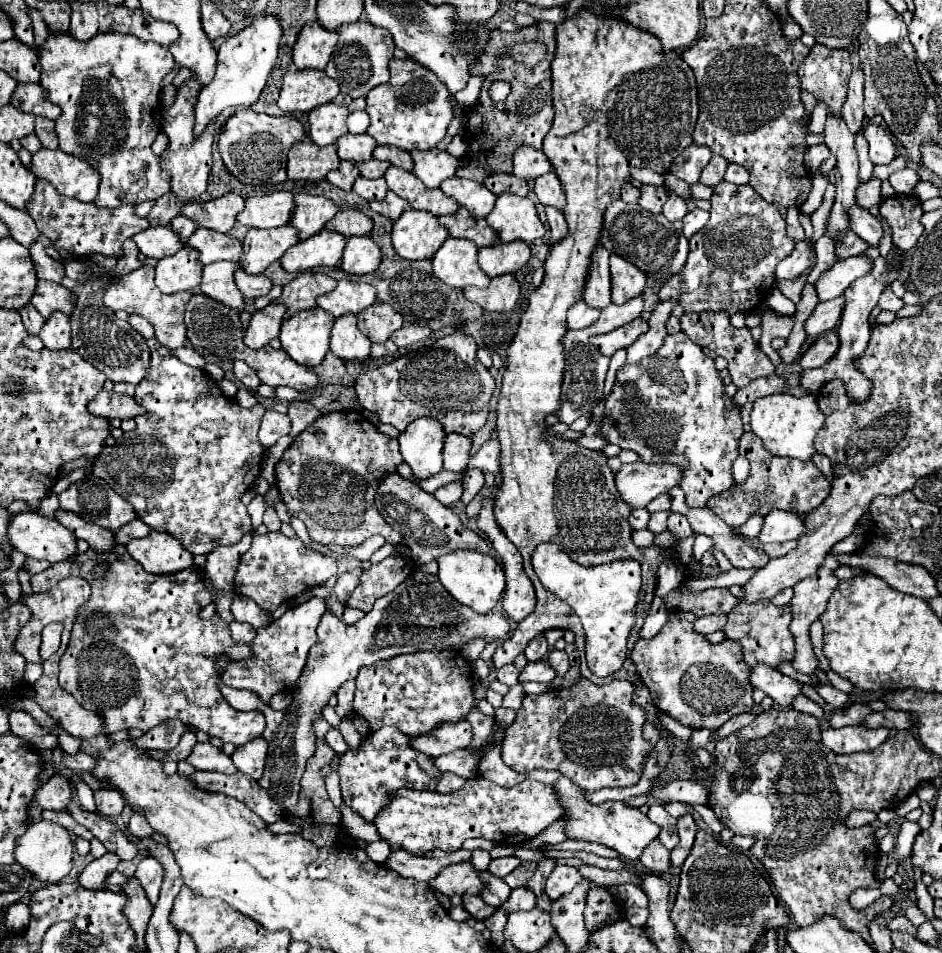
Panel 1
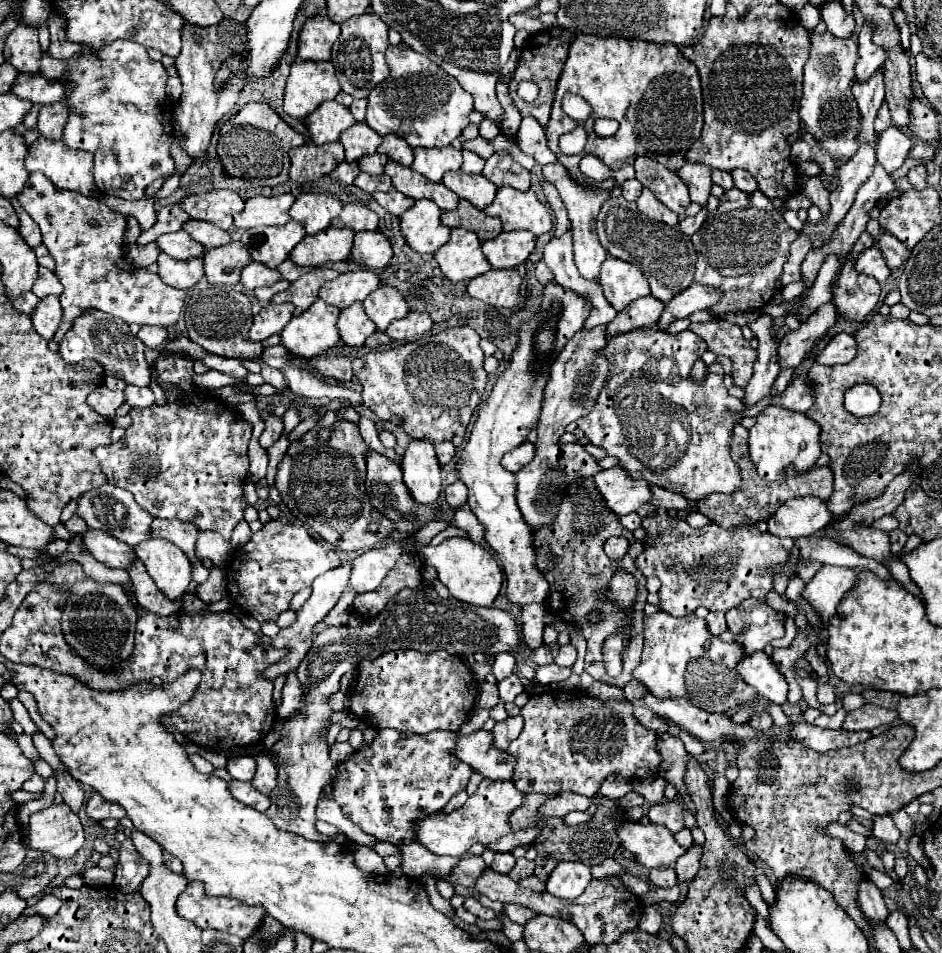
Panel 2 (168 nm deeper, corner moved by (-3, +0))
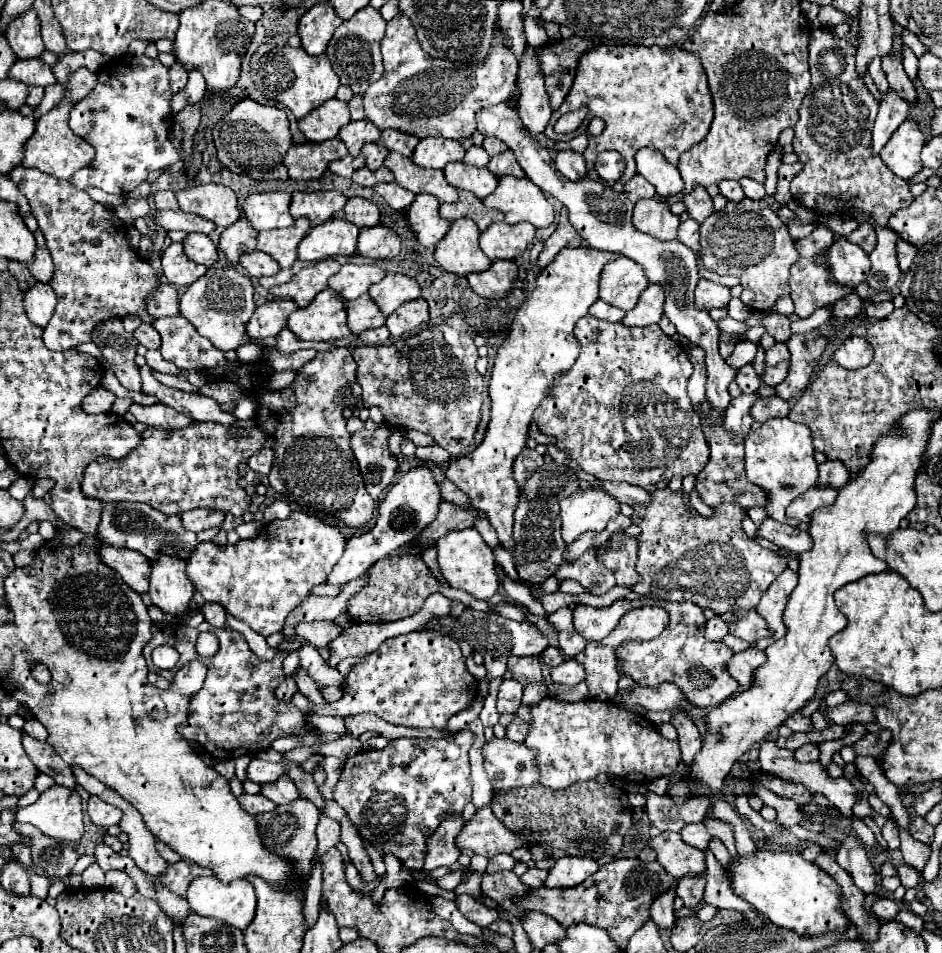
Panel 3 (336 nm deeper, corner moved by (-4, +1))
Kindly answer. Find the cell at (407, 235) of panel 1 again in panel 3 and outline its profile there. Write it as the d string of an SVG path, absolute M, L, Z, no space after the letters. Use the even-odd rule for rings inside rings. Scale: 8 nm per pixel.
M418 194L408 208L410 228L414 230L418 242L426 248L436 246L450 230L450 222L438 214L438 198L432 194Z

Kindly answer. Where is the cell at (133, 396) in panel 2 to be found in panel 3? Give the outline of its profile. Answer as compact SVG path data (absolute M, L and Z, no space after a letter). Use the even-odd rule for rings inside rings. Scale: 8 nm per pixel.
M148 364L140 368L140 374L142 374L142 388L146 394L158 396L166 406L194 418L196 422L214 422L214 424L224 424L224 426L230 426L236 422L236 418L230 412L222 412L218 408L216 400L208 396L200 396L200 394L188 394L188 392L160 384L152 376L152 368Z

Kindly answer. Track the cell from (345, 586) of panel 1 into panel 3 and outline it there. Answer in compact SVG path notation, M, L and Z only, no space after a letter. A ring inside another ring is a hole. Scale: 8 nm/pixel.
M314 622L314 624L300 624L296 626L298 638L316 646L318 650L326 648L342 630L336 626L336 622Z

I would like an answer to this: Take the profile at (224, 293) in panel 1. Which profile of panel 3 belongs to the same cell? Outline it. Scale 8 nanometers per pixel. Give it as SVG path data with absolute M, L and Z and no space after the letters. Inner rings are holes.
M242 216L238 222L228 226L220 234L220 248L232 264L238 264L240 254L252 252L256 248L256 234L258 234L258 230L254 230L248 224L248 220Z

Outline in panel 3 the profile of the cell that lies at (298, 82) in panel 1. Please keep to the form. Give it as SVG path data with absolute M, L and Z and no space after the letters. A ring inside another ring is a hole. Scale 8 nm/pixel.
M260 44L252 56L248 58L250 62L250 78L266 96L266 100L274 100L284 104L298 120L304 118L308 112L324 104L326 100L334 98L340 78L336 78L326 54L310 56L302 48L292 48L288 44L270 48L270 44Z

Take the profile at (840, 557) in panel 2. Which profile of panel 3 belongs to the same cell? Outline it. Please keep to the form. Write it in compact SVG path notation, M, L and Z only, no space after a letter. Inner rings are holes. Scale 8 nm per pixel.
M766 518L758 526L756 536L774 542L780 548L788 548L788 550L792 550L796 554L802 554L802 552L812 548L812 538L808 536L806 528L802 528L802 526L800 528L792 528L788 524L780 524L780 522L770 520L770 518Z

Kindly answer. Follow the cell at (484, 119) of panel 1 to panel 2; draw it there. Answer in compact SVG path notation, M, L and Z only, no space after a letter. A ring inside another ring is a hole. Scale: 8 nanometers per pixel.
M553 27L549 31L539 31L539 33L529 35L525 45L523 45L523 49L521 49L521 57L519 57L519 63L517 63L515 77L509 83L509 95L511 95L513 103L515 103L515 107L519 109L519 113L521 115L531 115L531 117L539 119L539 123L543 123L543 127L547 127L547 121L549 121L557 79L559 79L561 69L565 65L571 39L573 39L573 33L571 31L563 31L563 27ZM525 79L537 83L537 87L539 87L539 97L533 103L525 103L523 99L517 97L517 83L525 81Z

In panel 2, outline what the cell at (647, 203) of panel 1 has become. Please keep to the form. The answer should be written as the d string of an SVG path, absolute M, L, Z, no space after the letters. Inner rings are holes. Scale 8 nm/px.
M643 187L643 193L637 199L637 207L643 215L647 215L655 221L663 221L667 225L677 225L677 215L673 211L669 211L647 187Z

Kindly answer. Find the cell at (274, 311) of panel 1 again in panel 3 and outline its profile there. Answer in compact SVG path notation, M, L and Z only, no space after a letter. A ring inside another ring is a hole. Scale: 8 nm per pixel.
M272 300L258 306L248 320L246 332L250 338L262 340L268 336L278 336L278 332L286 326L288 316L296 310L296 302L292 300Z

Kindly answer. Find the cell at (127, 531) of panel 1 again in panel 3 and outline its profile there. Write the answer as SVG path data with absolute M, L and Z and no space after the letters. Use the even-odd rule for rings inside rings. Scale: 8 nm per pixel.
M196 508L196 510L184 512L184 514L182 514L182 522L184 522L184 528L186 528L186 530L192 530L192 532L198 534L198 532L202 532L202 530L220 526L220 524L224 522L224 516L226 516L226 514L220 514L220 512L216 512L216 510Z

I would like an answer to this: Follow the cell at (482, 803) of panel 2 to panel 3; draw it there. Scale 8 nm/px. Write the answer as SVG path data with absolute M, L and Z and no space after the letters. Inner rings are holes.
M490 806L478 810L474 818L462 828L456 838L458 848L472 850L474 854L482 854L488 860L494 854L510 854L512 850L526 846L530 840L530 830L512 832L494 816Z

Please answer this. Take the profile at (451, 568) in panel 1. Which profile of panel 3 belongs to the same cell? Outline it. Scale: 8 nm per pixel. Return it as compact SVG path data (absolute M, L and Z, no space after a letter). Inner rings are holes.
M476 528L448 532L436 542L438 564L452 588L462 588L480 600L488 600L498 590L498 570L492 550L486 546Z

